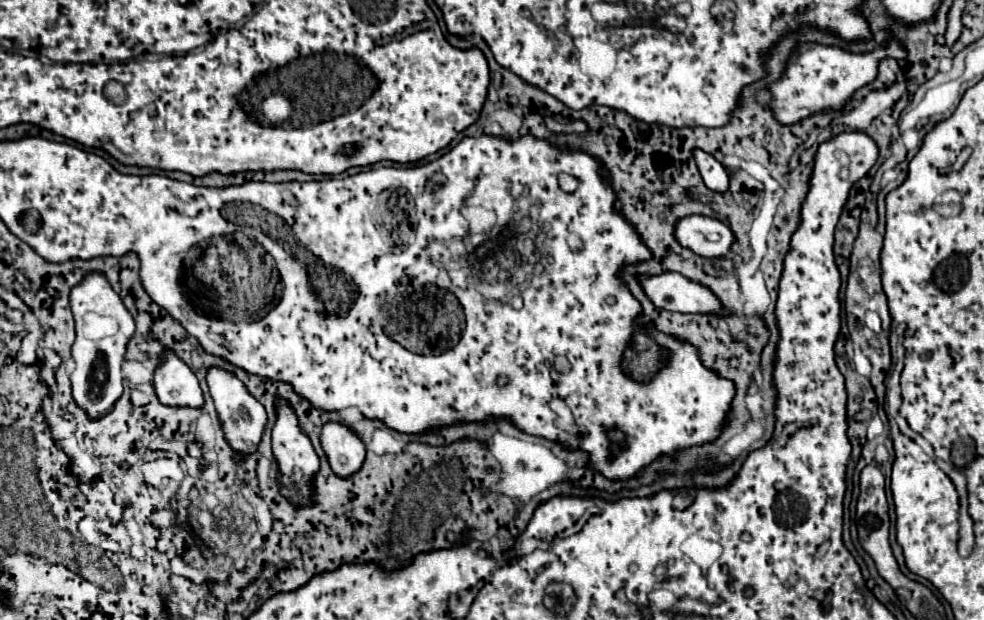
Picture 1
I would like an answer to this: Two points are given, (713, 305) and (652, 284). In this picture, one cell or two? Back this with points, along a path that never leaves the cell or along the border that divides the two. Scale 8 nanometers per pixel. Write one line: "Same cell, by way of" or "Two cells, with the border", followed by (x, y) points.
Same cell, by way of (705, 301)

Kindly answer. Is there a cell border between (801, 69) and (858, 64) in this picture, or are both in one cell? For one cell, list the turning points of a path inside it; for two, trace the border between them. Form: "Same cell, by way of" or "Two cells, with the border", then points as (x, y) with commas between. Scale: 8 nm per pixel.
Same cell, by way of (803, 70), (815, 52)

